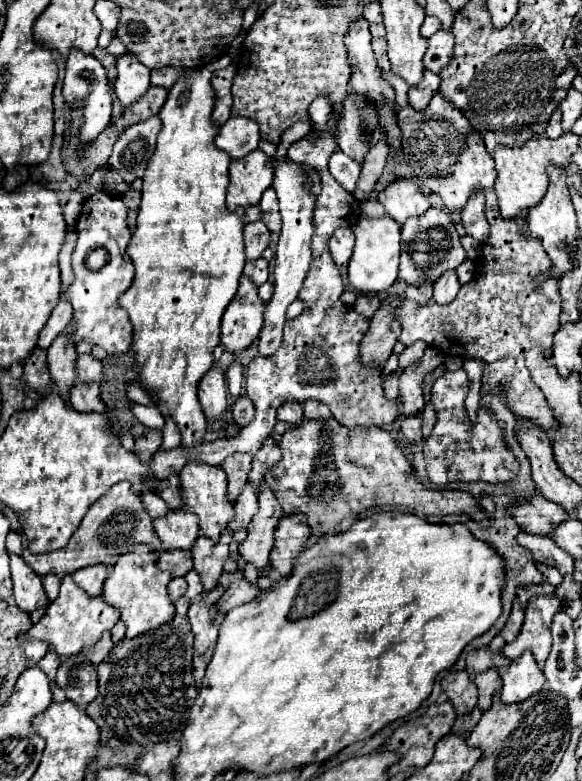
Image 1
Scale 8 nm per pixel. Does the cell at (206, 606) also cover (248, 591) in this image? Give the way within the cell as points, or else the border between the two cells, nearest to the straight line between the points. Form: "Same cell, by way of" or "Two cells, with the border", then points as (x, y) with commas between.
Two cells, with the border (218, 586), (223, 589), (223, 594), (220, 596), (220, 599), (216, 602), (216, 610), (219, 610), (222, 614), (225, 615)

